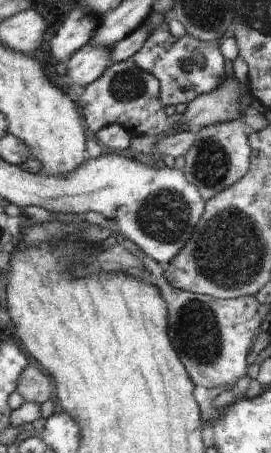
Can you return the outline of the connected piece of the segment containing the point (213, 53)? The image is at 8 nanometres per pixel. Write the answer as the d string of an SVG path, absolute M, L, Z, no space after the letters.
M162 26L150 33L145 43L130 59L160 81L160 98L165 107L182 102L188 104L193 98L207 93L225 79L225 59L220 50L222 41L204 42L187 33L178 39L171 35L167 27Z

